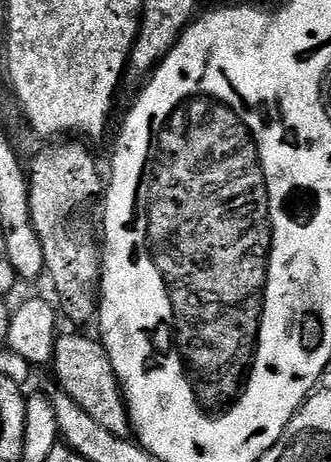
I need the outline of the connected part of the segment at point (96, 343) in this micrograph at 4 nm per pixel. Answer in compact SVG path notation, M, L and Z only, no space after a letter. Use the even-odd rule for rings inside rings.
M62 332L57 339L53 352L51 369L57 372L60 392L66 393L99 427L111 431L111 435L128 438L131 433L129 424L129 409L125 406L125 394L121 392L121 384L117 378L117 367L114 358L107 355L104 345L96 336L84 337L84 332Z

